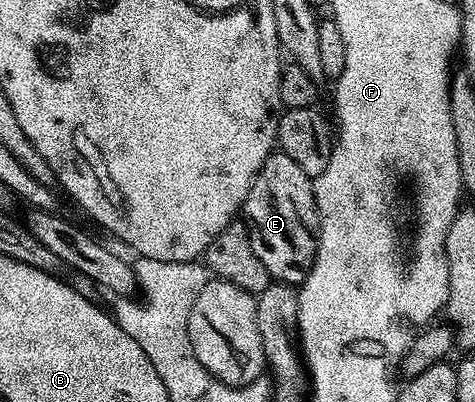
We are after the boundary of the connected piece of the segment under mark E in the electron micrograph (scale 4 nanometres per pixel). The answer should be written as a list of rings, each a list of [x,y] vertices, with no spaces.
[[[282,151],[271,152],[248,190],[241,215],[250,231],[252,248],[270,277],[283,284],[301,285],[314,265],[318,249],[319,214],[312,177]]]

